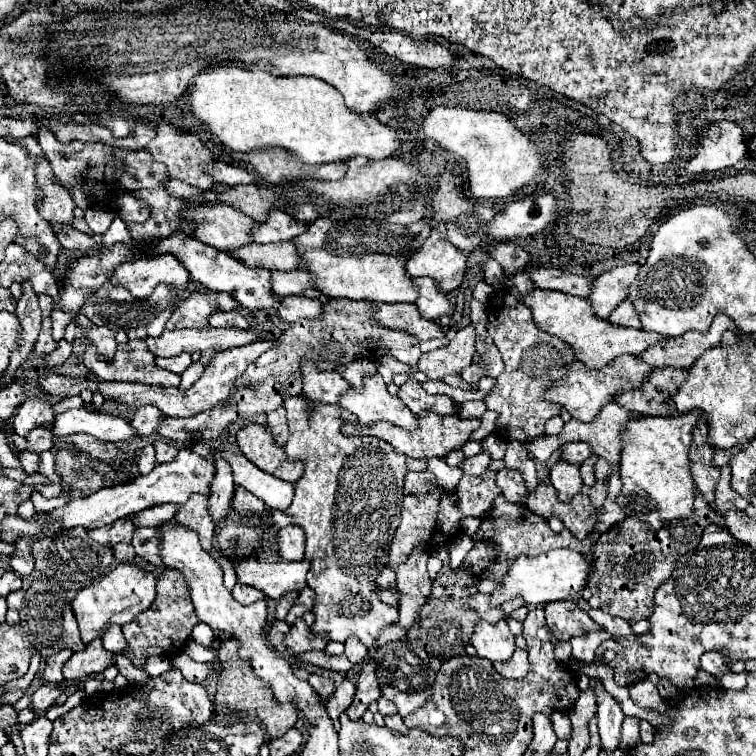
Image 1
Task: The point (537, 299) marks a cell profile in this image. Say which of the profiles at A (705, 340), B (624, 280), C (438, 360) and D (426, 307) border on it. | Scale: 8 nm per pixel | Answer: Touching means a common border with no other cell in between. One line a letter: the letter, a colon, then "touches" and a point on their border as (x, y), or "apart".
A: touches (652, 345)
B: touches (593, 310)
C: apart
D: apart

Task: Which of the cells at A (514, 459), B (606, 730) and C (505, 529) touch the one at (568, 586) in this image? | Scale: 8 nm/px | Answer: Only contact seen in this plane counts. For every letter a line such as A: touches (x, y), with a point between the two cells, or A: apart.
A: apart
B: apart
C: touches (544, 553)

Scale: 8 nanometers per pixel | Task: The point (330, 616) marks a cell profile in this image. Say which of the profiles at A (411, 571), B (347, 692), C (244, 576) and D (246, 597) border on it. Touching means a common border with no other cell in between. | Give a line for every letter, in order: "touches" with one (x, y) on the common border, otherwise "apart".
A: touches (398, 616)
B: apart
C: touches (309, 570)
D: apart

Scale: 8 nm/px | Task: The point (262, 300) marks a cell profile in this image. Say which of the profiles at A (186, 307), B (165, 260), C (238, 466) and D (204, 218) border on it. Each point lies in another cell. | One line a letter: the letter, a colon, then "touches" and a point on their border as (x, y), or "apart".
A: touches (221, 291)
B: touches (179, 260)
C: apart
D: touches (211, 246)

